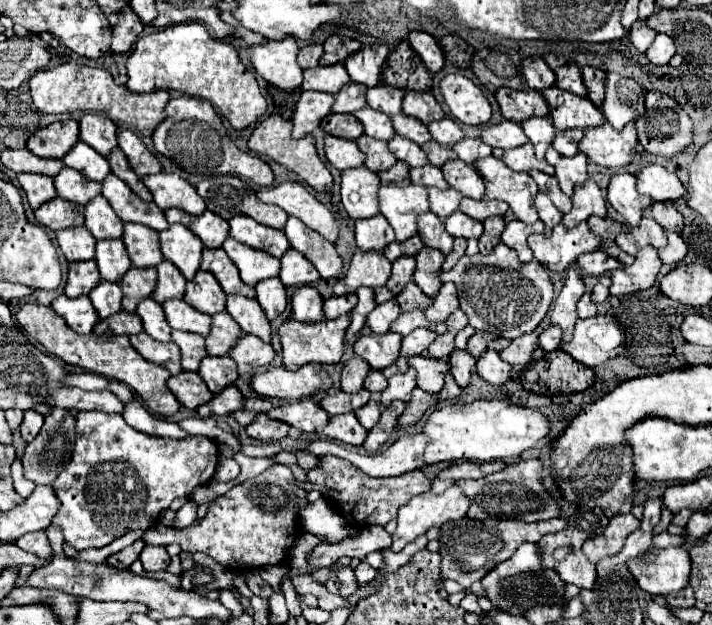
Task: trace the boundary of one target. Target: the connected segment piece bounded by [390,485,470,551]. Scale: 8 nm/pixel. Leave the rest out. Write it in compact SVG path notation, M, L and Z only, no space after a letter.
M458 485L448 487L442 495L422 493L398 511L398 527L392 535L392 551L402 551L430 527L440 527L446 521L462 519L468 511L468 499Z

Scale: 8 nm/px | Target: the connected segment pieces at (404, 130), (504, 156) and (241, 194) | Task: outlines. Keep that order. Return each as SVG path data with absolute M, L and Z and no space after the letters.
M402 113L394 115L392 125L394 125L398 135L402 135L402 137L418 143L418 145L424 145L424 143L428 143L432 139L428 127L422 121L414 119L414 117L408 117L408 115L402 115Z
M530 143L516 147L516 149L508 149L508 151L500 151L500 159L512 169L512 171L542 171L548 175L554 175L554 167L548 165L546 161L538 161L534 155L534 147Z
M212 177L200 181L196 189L198 195L206 201L208 211L222 219L230 219L232 215L248 215L258 223L274 229L284 229L286 225L286 211L278 205L262 203L252 191L252 187L238 177Z

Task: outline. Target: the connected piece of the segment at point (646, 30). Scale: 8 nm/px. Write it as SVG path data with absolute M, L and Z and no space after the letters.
M638 19L638 21L634 23L634 27L630 29L630 41L634 43L634 47L636 47L640 53L644 53L644 51L652 45L654 37L656 37L656 31L650 29L650 27L646 25L646 21L642 21L642 19Z

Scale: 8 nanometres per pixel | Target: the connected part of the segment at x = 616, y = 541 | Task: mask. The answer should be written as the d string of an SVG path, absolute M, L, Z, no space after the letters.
M632 513L614 515L614 517L610 517L606 531L594 539L588 539L582 549L584 549L586 557L590 559L590 563L596 563L608 555L618 553L626 541L626 537L638 527L640 527L640 521Z

